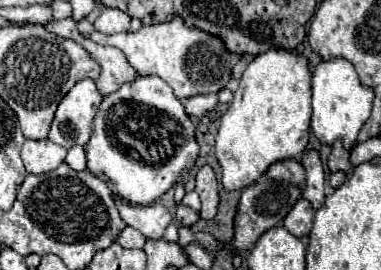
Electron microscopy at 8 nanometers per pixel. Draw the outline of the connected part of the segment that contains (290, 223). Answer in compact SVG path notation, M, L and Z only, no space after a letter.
M298 199L298 203L290 209L290 213L284 219L284 227L294 235L294 237L304 237L312 231L312 221L314 221L314 209L306 199Z

